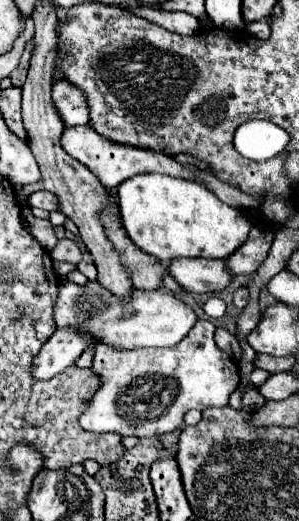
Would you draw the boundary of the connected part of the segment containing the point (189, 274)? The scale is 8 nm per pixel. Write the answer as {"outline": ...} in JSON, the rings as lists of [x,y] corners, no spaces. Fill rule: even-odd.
{"outline":[[[177,258],[169,264],[171,276],[189,292],[221,292],[225,290],[233,274],[227,270],[227,260],[207,260],[207,258]]]}

